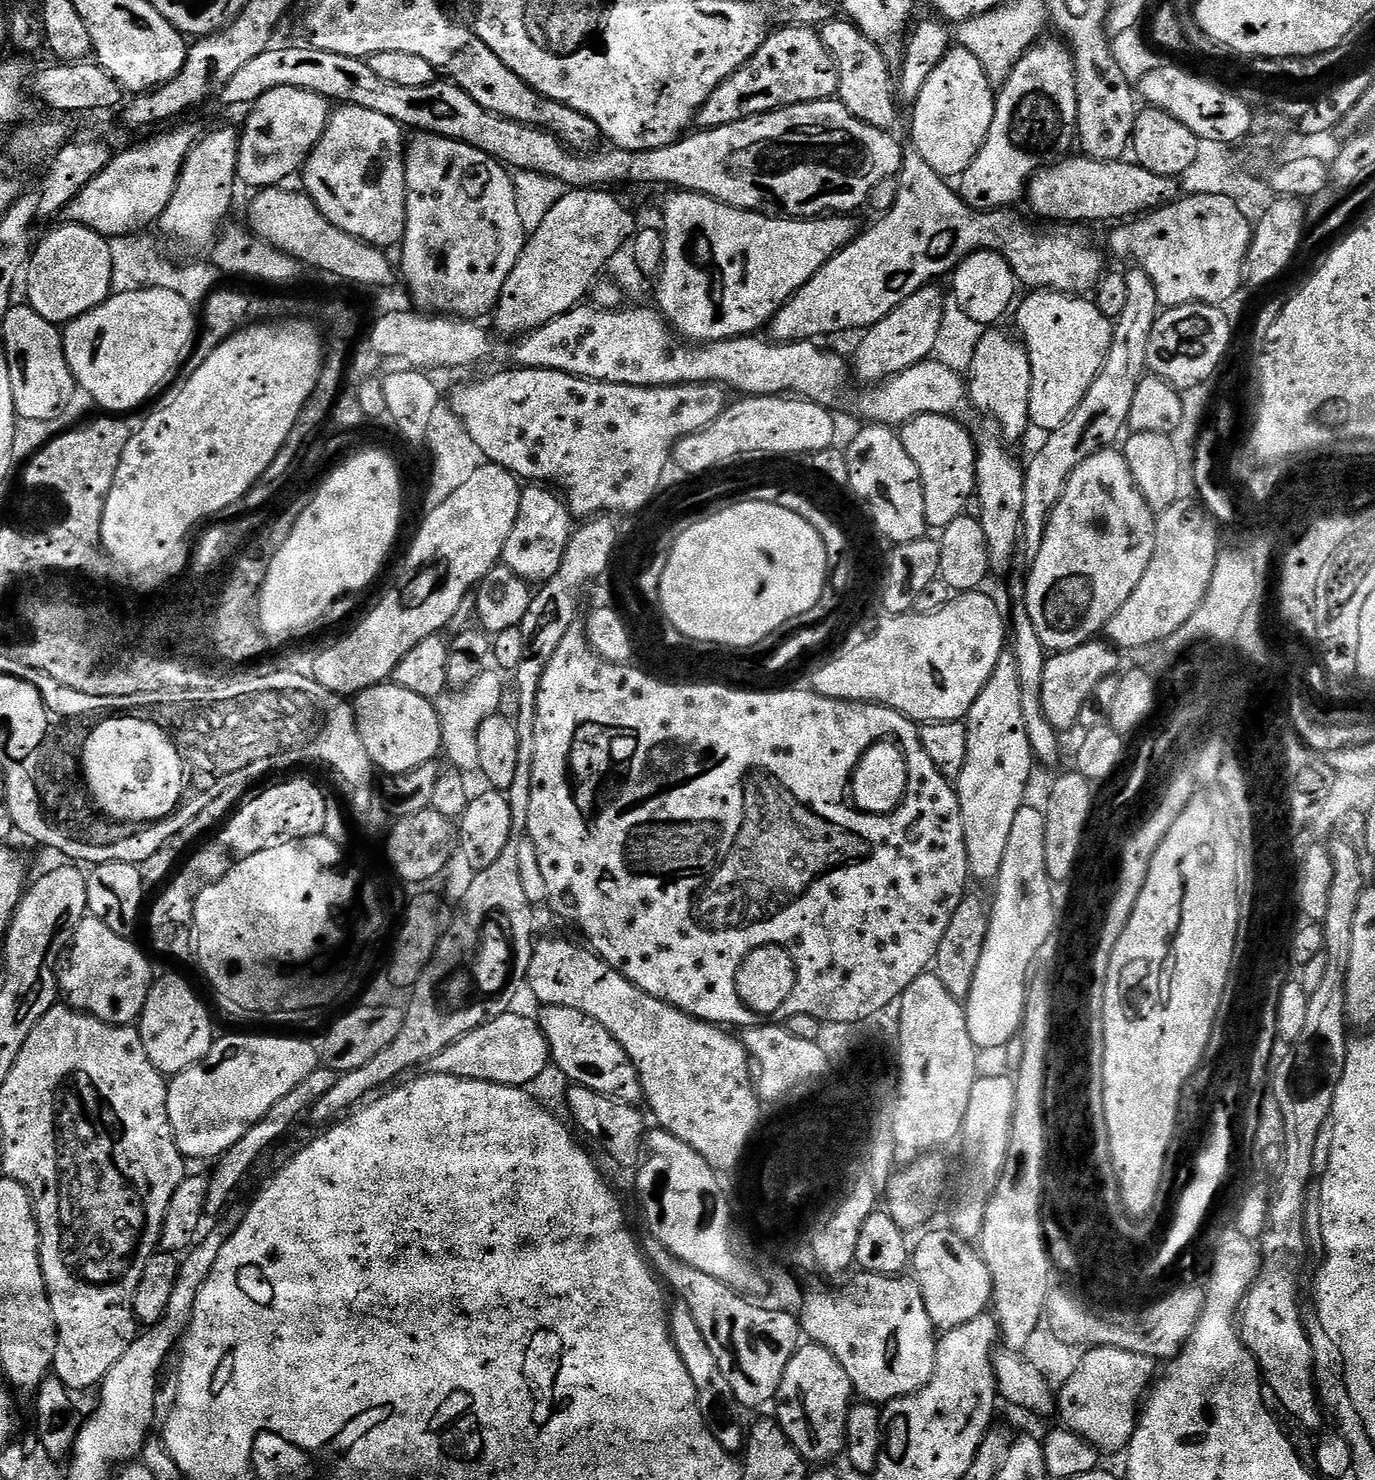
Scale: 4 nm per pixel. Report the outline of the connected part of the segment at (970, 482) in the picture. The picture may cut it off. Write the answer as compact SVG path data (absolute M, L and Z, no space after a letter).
M922 414L908 421L898 435L906 454L914 458L918 474L922 478L922 490L926 502L926 522L929 529L943 530L964 515L963 506L976 490L976 441L952 416Z

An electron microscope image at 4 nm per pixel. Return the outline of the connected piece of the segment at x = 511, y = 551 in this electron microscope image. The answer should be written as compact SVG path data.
M548 486L525 487L520 493L518 518L514 530L510 530L510 538L506 538L501 559L505 567L529 584L544 583L558 572L573 531L574 517L563 495Z

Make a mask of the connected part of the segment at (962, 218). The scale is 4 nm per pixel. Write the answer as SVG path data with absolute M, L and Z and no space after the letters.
M915 146L904 148L904 161L900 167L900 174L896 177L898 182L898 198L894 202L894 206L890 211L883 213L879 217L880 220L873 228L868 228L859 233L851 244L847 244L845 248L840 249L835 256L830 258L830 262L826 262L826 266L822 266L822 270L818 270L818 274L814 274L814 278L810 278L810 282L806 282L806 286L802 286L795 292L791 298L784 303L776 312L776 316L770 325L772 331L771 339L781 344L793 344L799 340L815 341L816 336L832 336L835 332L848 332L851 328L860 328L859 330L867 330L876 325L882 318L886 318L886 314L890 314L890 310L894 310L894 306L898 306L902 302L906 302L906 298L910 298L910 294L914 294L918 290L922 290L933 282L939 281L939 276L947 277L956 271L956 267L964 261L967 256L975 252L997 252L1002 258L1006 258L1006 262L1010 266L1010 270L1014 270L1017 281L1021 285L1025 284L1028 290L1051 290L1053 292L1066 292L1069 294L1088 294L1096 287L1096 283L1100 281L1101 276L1106 271L1104 265L1104 256L1100 253L1098 245L1092 241L1092 236L1087 232L1084 226L1052 226L1049 232L1039 232L1032 224L1027 224L1020 216L1015 216L1012 210L993 210L990 212L975 212L969 205L967 200L960 195L955 187L951 188L949 181L943 176L939 176L934 170L934 166L926 163L926 158L922 158L922 154L918 154Z

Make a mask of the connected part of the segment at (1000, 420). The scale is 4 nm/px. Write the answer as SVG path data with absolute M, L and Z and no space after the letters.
M989 327L974 349L973 360L966 371L968 400L980 412L996 420L995 427L1005 441L1020 440L1030 429L1030 390L1032 367L1028 351L1015 335L1003 332L1003 327Z

